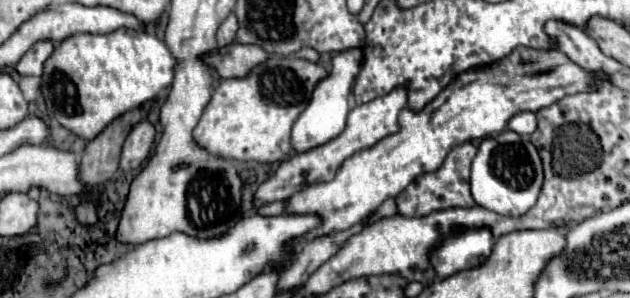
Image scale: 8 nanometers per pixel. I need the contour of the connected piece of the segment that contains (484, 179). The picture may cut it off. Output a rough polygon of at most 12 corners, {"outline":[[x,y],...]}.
{"outline":[[528,136],[484,138],[472,196],[502,216],[526,214],[542,188]]}

